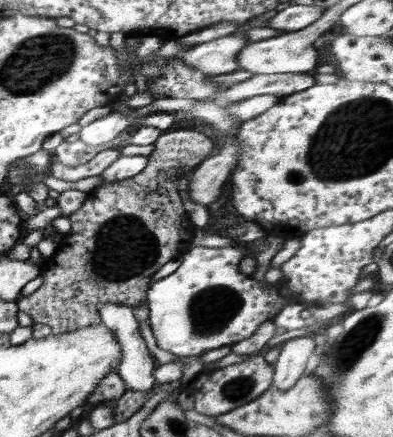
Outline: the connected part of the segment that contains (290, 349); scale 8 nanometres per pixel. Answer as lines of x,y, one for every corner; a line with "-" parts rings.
313,335
287,340
281,346
277,361
273,364
272,384
280,390
288,390
304,375
305,365
315,349

